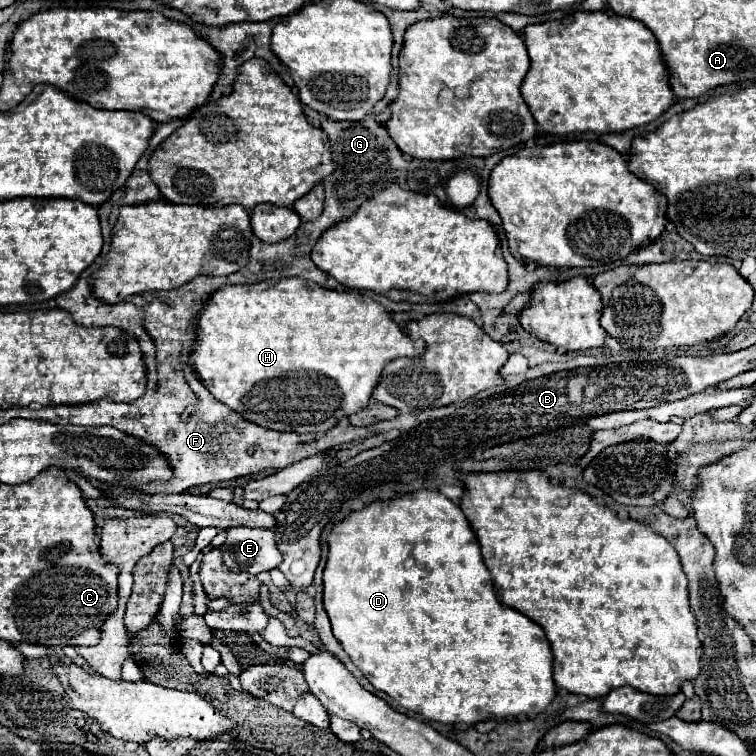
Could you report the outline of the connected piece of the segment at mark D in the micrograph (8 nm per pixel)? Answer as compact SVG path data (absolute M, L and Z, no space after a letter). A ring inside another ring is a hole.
M419 490L413 494L405 494L399 498L393 498L387 506L365 506L363 510L351 512L343 522L333 526L331 534L327 536L329 542L329 558L323 572L323 604L329 614L333 636L341 642L343 650L349 654L351 662L363 672L363 676L381 692L389 694L399 706L421 714L427 720L443 722L443 724L467 724L475 726L477 722L487 720L507 720L507 718L535 718L541 712L547 710L547 706L553 702L557 694L557 686L553 682L553 652L551 644L539 624L535 624L531 618L523 616L521 612L501 604L495 596L491 574L483 562L479 540L469 528L465 514L461 512L459 504L447 500L441 492L435 490Z

